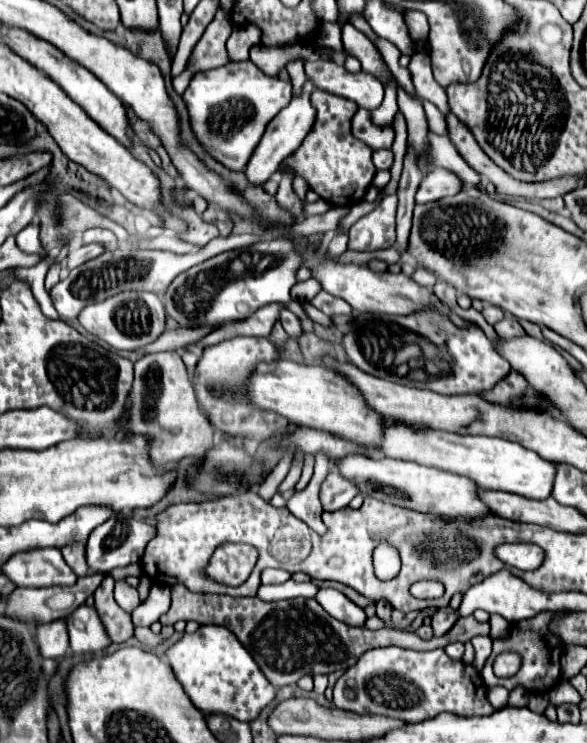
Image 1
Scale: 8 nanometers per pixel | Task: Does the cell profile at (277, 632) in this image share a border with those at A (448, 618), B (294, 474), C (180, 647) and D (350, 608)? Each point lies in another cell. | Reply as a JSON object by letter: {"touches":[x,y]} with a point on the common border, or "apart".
{"A":{"touches":[449,630]},"B":"apart","C":{"touches":[245,649]},"D":{"touches":[335,617]}}

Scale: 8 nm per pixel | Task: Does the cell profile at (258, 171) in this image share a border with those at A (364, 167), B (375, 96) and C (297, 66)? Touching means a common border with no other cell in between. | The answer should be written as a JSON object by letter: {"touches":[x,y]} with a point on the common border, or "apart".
{"A":{"touches":[307,132]},"B":{"touches":[312,82]},"C":{"touches":[300,88]}}

